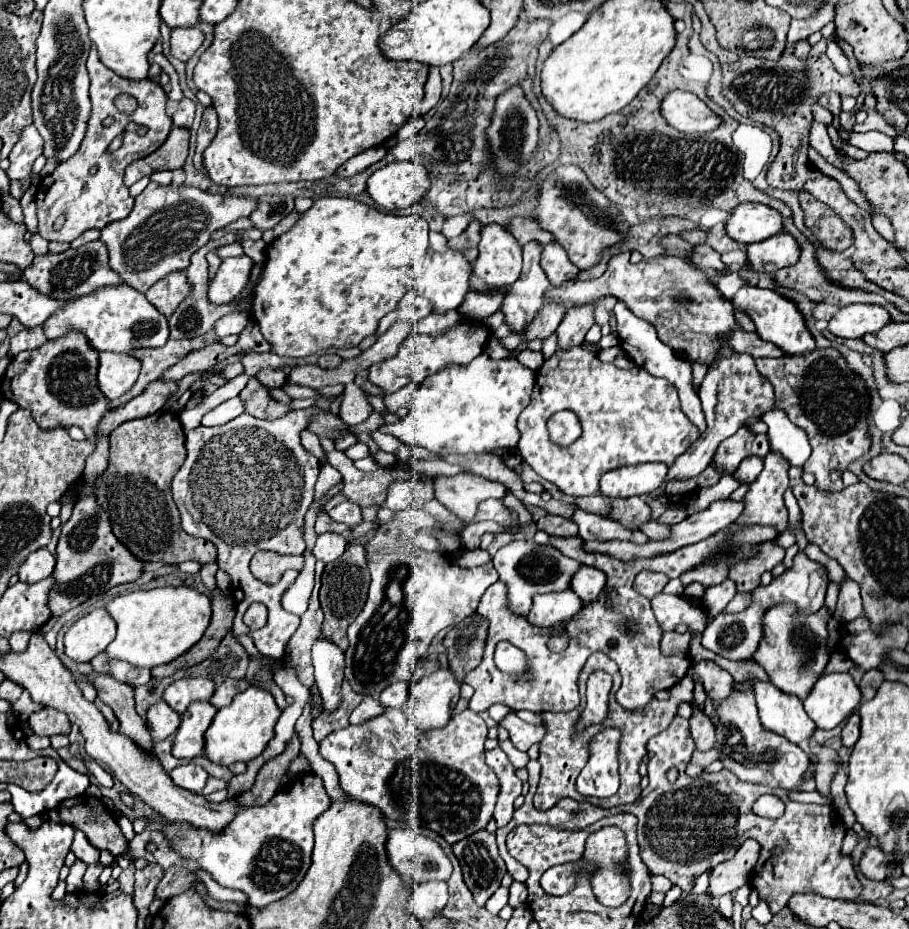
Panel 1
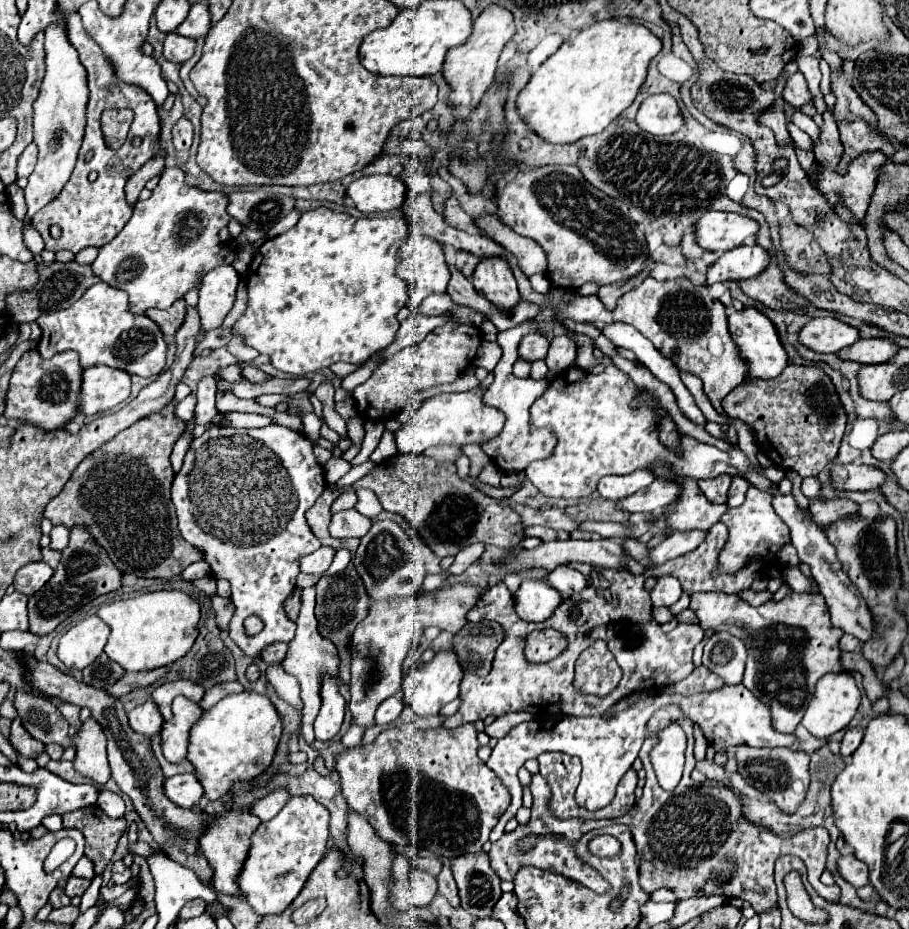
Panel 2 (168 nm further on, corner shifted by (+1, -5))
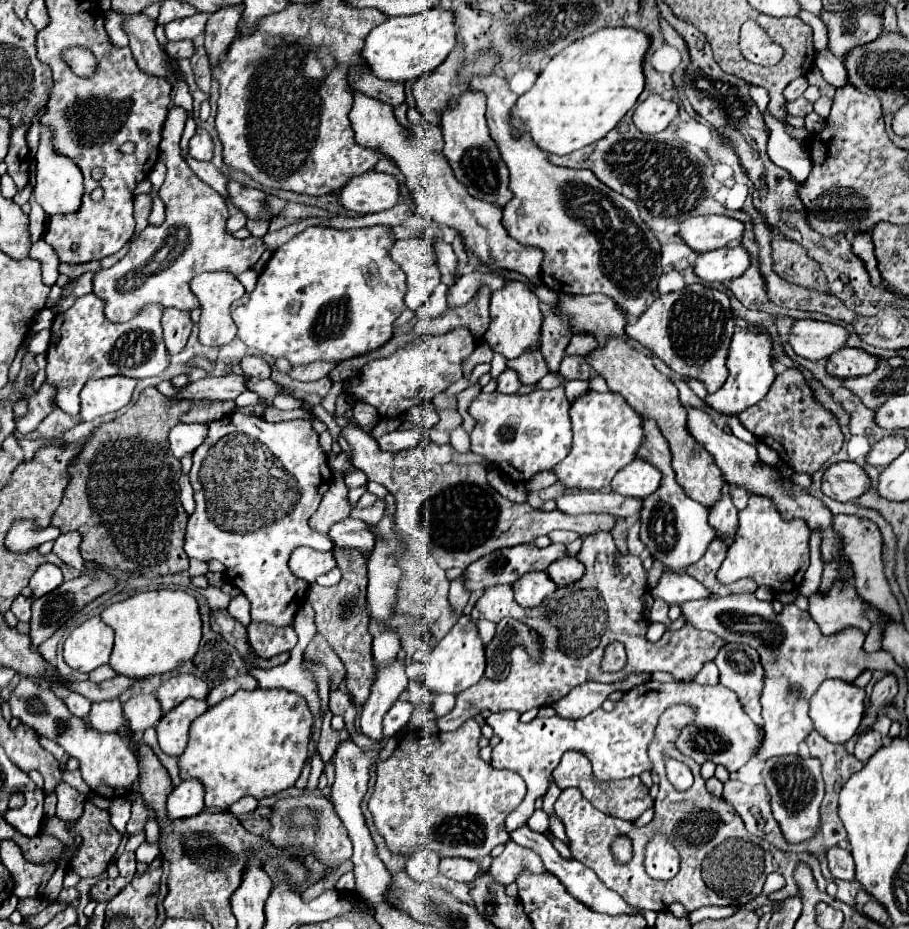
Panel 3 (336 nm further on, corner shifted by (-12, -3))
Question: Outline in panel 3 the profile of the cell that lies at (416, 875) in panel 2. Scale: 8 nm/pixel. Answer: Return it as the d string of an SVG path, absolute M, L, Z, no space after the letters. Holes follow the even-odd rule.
M422 849L408 857L406 873L414 881L430 881L432 877L436 877L440 873L438 863L440 863L440 857L432 849Z

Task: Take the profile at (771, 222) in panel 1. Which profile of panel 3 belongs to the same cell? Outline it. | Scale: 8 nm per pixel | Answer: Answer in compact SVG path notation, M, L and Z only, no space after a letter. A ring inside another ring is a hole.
M704 215L704 217L688 217L682 223L680 237L698 253L706 253L712 249L738 245L744 235L744 223L734 217L724 215Z

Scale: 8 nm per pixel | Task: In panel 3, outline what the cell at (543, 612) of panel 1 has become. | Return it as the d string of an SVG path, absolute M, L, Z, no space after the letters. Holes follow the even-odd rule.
M530 571L524 577L520 577L514 585L514 597L518 605L524 607L536 607L540 605L540 601L544 601L544 597L548 597L548 593L556 591L556 583L548 577L548 573L536 573Z

